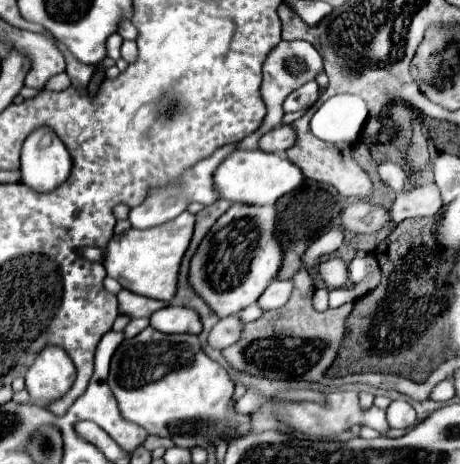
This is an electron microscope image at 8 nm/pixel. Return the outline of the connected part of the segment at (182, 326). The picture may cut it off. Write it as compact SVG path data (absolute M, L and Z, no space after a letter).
M165 306L151 316L151 326L163 334L199 334L197 312L183 306Z

